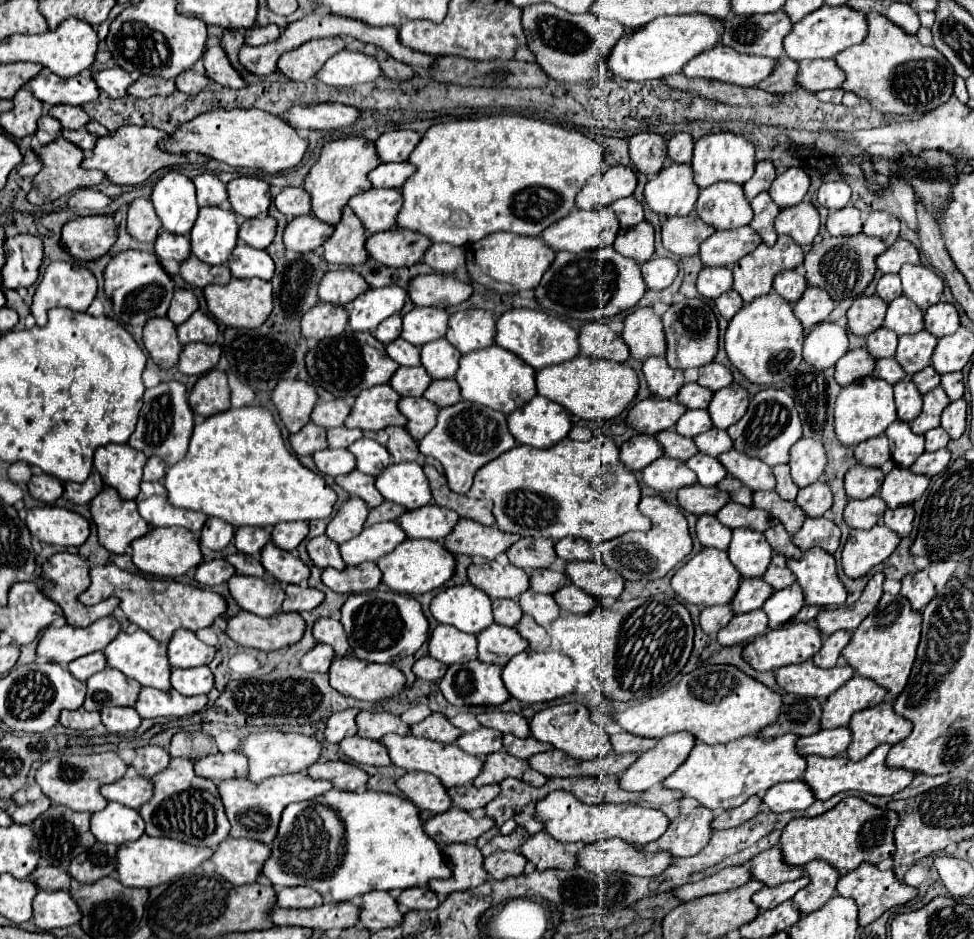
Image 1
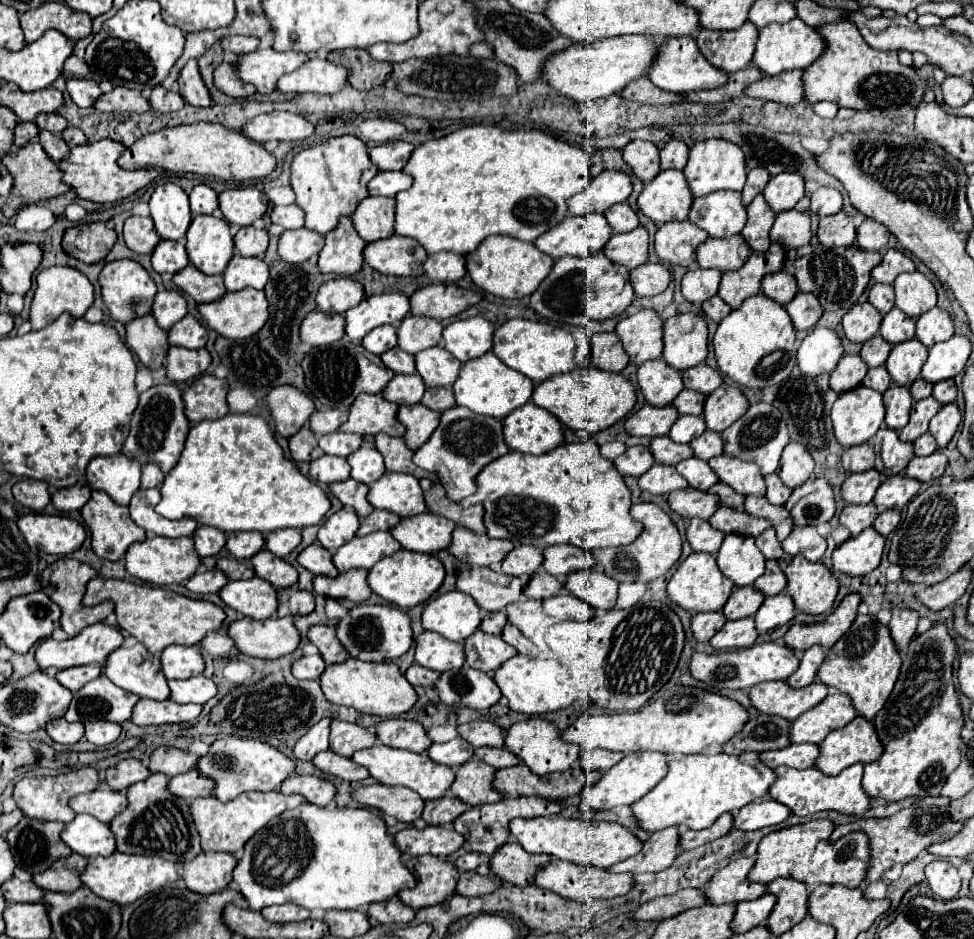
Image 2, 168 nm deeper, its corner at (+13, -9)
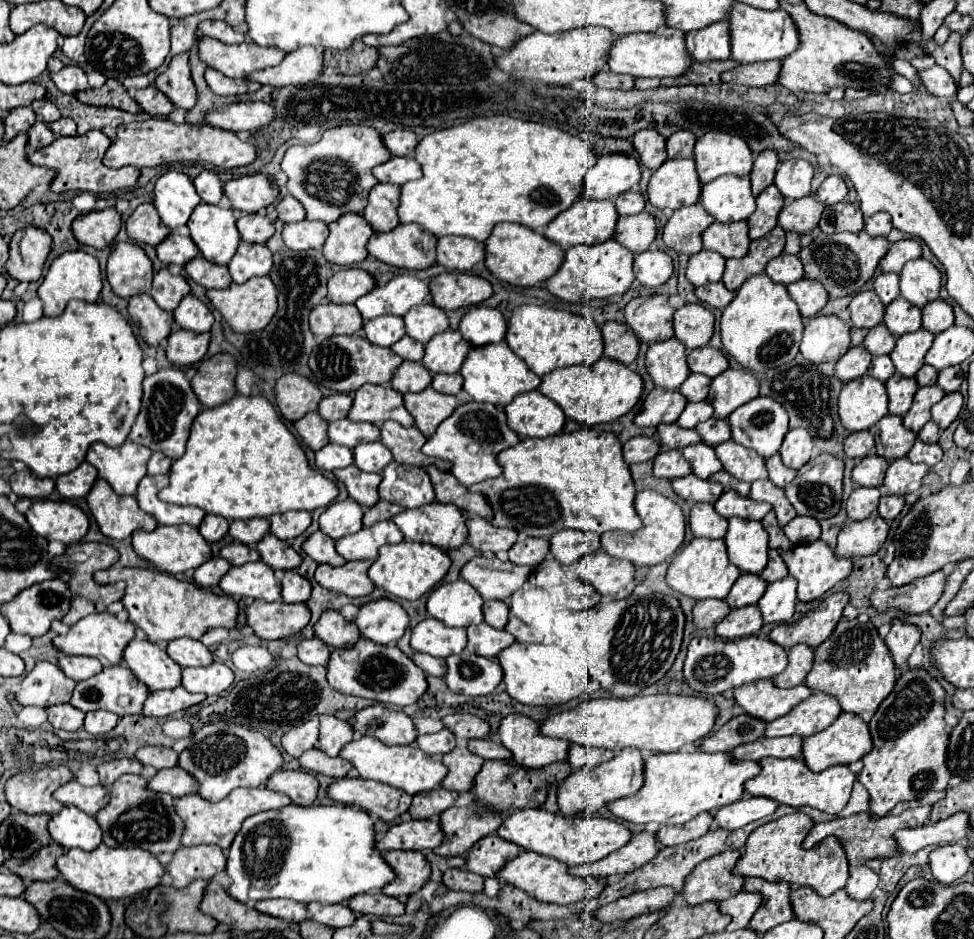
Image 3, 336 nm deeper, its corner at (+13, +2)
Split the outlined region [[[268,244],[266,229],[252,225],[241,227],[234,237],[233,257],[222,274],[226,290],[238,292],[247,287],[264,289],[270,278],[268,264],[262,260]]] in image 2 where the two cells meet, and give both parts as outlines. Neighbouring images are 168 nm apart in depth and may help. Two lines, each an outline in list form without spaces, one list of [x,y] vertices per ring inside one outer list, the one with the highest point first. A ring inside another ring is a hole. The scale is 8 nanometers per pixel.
[[[252,225],[241,227],[234,237],[234,251],[240,256],[264,257],[269,244],[266,229],[254,228]]]
[[[234,252],[223,271],[225,289],[238,292],[247,287],[264,289],[270,278],[268,264],[259,257],[246,257]]]

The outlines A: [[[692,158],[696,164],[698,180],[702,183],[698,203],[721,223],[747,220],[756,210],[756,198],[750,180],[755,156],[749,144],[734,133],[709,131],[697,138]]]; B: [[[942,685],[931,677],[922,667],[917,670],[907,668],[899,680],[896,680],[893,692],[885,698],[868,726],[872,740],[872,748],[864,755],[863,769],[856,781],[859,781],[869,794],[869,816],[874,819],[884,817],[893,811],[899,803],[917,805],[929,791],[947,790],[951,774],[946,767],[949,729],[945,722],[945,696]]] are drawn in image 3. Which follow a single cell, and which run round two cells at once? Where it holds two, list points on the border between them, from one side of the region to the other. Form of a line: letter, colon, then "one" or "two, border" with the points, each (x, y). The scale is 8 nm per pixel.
A: two, border (749, 176), (724, 175), (702, 184)
B: one

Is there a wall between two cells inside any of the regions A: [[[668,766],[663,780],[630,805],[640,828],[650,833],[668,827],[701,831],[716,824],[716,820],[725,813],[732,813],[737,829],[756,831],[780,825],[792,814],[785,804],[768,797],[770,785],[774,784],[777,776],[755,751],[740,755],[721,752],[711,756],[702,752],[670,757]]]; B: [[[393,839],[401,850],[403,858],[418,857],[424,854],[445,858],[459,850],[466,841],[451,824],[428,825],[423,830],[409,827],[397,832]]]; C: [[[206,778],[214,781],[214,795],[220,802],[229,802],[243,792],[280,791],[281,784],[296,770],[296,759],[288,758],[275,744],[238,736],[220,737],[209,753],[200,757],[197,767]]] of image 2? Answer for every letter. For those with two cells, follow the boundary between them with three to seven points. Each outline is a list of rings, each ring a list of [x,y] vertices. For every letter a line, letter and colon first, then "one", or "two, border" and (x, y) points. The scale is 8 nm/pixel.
A: two, border (767, 797), (746, 803), (732, 813)
B: one
C: one

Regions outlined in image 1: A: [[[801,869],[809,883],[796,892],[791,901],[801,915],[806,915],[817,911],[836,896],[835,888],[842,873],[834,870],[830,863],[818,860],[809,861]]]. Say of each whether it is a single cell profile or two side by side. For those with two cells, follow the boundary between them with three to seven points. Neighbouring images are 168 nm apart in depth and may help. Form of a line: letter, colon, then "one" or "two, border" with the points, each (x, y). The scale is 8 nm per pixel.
A: one

